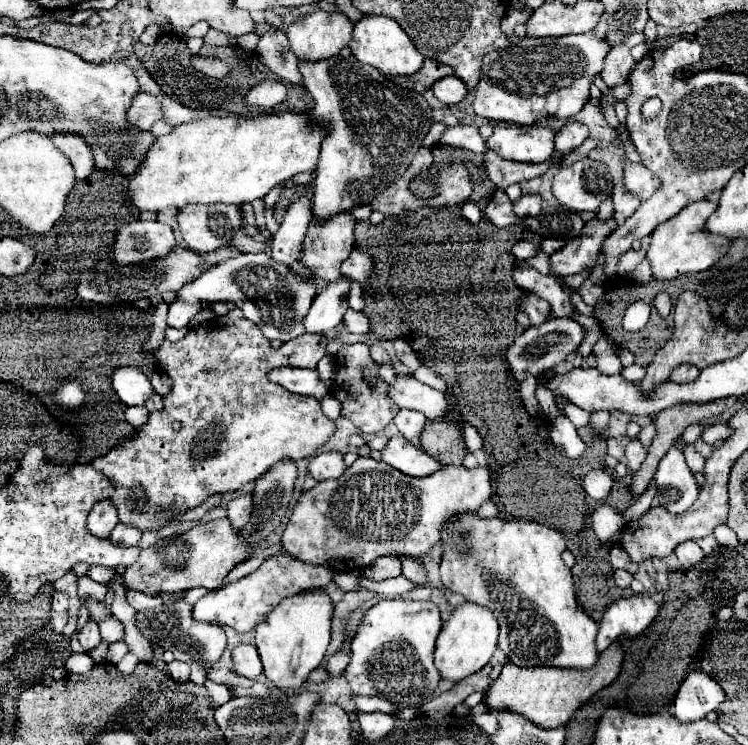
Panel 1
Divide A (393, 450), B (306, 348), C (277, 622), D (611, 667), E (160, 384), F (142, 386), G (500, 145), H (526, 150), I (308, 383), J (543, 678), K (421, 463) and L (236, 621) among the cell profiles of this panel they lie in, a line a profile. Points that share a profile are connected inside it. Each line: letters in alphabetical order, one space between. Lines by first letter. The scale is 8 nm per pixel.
A K
B
C
D J
E
F
G H
I
L

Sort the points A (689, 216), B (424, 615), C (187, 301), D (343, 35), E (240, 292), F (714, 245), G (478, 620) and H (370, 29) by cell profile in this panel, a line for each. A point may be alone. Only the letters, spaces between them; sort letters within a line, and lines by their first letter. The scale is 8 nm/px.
A F
B
C E
D
G
H

